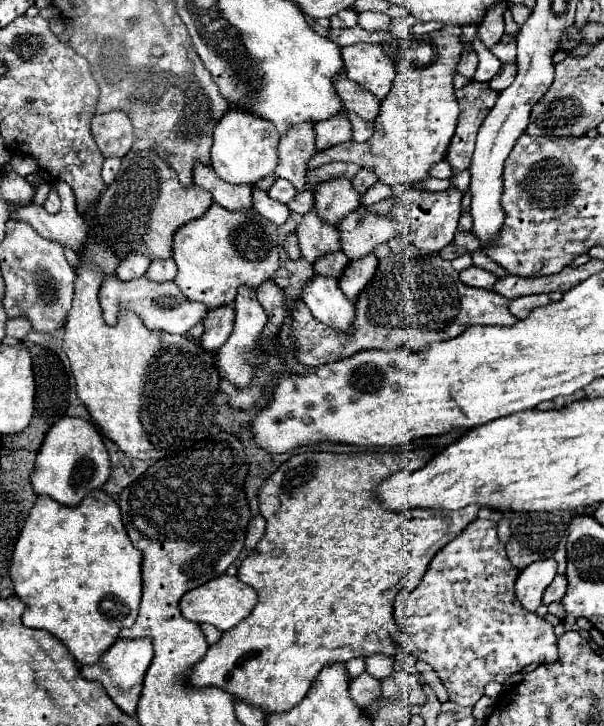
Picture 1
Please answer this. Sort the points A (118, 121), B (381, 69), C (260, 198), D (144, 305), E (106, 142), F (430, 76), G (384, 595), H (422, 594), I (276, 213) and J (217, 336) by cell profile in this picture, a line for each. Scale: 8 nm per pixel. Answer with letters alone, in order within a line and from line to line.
A E
B
C I
D
F
G
H
J

